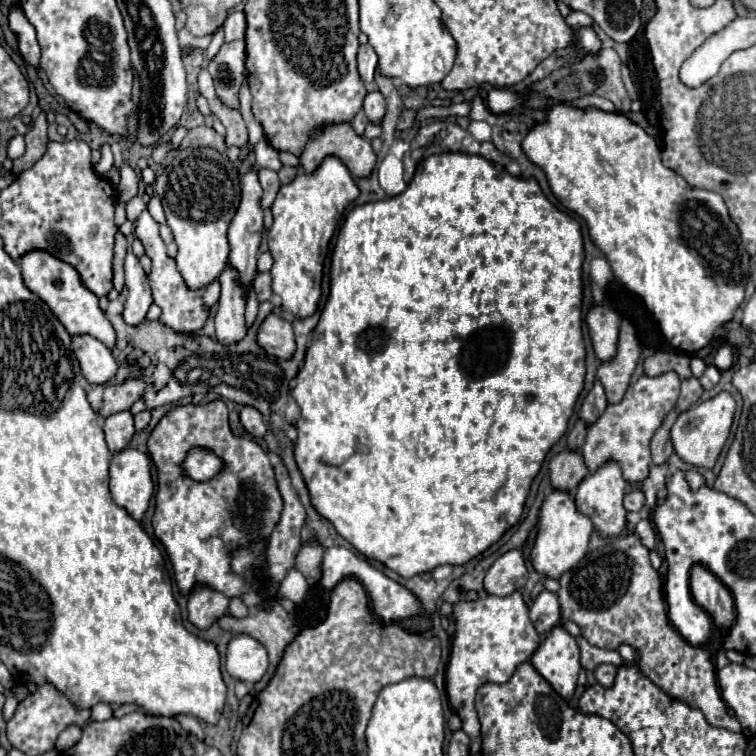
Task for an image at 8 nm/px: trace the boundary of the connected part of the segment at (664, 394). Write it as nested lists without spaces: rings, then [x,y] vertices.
[[[664,373],[660,377],[642,375],[628,387],[620,403],[608,405],[606,411],[588,427],[582,455],[590,471],[596,471],[604,461],[616,459],[622,467],[624,479],[638,483],[648,475],[650,465],[650,439],[660,427],[666,413],[674,407],[680,393],[680,381],[676,373]]]

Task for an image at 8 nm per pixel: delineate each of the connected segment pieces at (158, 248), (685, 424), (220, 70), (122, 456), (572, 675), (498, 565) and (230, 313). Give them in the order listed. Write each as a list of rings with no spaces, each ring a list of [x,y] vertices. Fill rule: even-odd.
[[[142,211],[142,215],[136,219],[136,235],[142,241],[146,255],[152,259],[152,273],[148,275],[148,279],[150,279],[154,303],[162,307],[160,321],[178,333],[192,333],[202,329],[208,319],[208,309],[202,303],[202,291],[190,291],[186,287],[182,275],[176,269],[176,261],[166,255],[166,245],[162,243],[158,233],[158,223],[152,219],[148,211]]]
[[[720,391],[716,397],[700,401],[696,405],[692,405],[688,411],[684,411],[672,427],[672,443],[674,443],[674,451],[678,453],[678,457],[696,467],[704,467],[704,469],[714,467],[714,463],[730,435],[734,407],[736,407],[734,397],[726,391]]]
[[[242,39],[224,43],[216,57],[208,61],[208,71],[216,83],[216,93],[230,107],[238,107],[238,89],[246,79],[244,61],[246,51]]]
[[[132,447],[118,451],[110,461],[110,493],[118,505],[126,507],[128,513],[140,521],[144,511],[148,509],[150,497],[154,493],[154,483],[152,483],[152,475],[150,475],[150,457]]]
[[[562,625],[552,627],[530,661],[558,695],[564,699],[574,695],[580,671],[580,649],[576,639]]]
[[[516,547],[494,561],[488,569],[484,587],[490,595],[510,595],[516,589],[522,589],[528,579],[528,569],[524,563],[524,547]]]
[[[226,267],[218,281],[222,285],[222,293],[216,313],[216,337],[220,343],[236,343],[246,335],[244,291],[240,291],[240,283],[236,283],[236,271],[232,271],[232,267]]]

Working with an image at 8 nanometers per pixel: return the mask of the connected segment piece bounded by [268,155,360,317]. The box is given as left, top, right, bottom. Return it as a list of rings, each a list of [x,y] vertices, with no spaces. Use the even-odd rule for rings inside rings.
[[[328,155],[314,173],[304,173],[294,177],[288,185],[282,185],[276,201],[272,205],[274,225],[268,233],[268,245],[270,253],[274,257],[272,267],[272,291],[282,297],[282,309],[290,311],[294,317],[310,317],[320,301],[322,295],[322,269],[324,269],[324,257],[328,253],[328,243],[334,235],[334,229],[344,217],[344,209],[360,195],[360,189],[348,171],[348,167],[334,155]]]

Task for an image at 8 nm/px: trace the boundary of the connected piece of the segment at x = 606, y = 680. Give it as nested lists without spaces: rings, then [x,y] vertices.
[[[602,665],[602,667],[598,667],[598,669],[594,671],[594,675],[596,675],[596,679],[598,679],[598,683],[600,683],[600,685],[610,687],[610,685],[614,683],[616,667],[614,667],[614,665]]]

